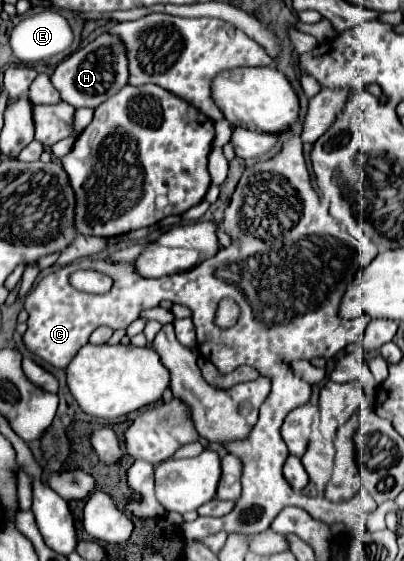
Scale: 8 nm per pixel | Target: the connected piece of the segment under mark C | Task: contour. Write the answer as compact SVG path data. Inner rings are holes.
M293 135L285 143L283 151L279 155L275 155L273 159L259 161L259 163L245 169L245 173L243 173L243 177L233 193L233 199L231 199L229 207L225 209L223 229L225 229L225 233L229 233L233 237L233 245L229 249L221 249L215 257L203 261L201 265L197 265L189 271L177 273L177 275L169 275L169 277L161 277L161 279L145 279L145 277L139 277L133 263L113 263L109 259L89 259L89 257L47 273L37 283L33 293L29 293L25 297L25 311L29 313L29 319L27 319L29 329L23 335L23 343L27 345L29 351L33 351L41 359L49 361L53 367L65 369L69 365L69 361L75 357L75 353L79 353L79 349L89 341L89 335L97 327L107 325L111 329L125 329L139 317L139 313L143 309L157 307L159 301L171 301L171 303L179 303L179 305L189 307L191 313L195 315L199 353L207 355L207 359L217 367L217 371L221 375L233 371L237 365L251 365L263 377L271 379L271 393L259 409L259 419L257 419L257 425L253 427L253 433L249 433L249 437L245 441L229 441L229 445L225 445L225 449L229 453L239 455L245 461L245 469L243 469L243 477L241 477L241 483L243 483L241 499L235 503L233 511L227 513L225 517L219 517L219 519L197 517L193 523L183 523L181 529L183 529L185 537L203 539L203 537L215 535L219 531L245 533L245 535L261 533L261 531L269 529L271 521L277 517L277 513L289 505L305 509L313 519L323 521L327 525L343 523L347 527L355 527L361 521L361 511L359 511L359 505L355 499L345 501L345 503L333 503L333 501L319 499L319 497L307 497L307 495L295 491L291 485L287 485L281 469L283 469L285 459L289 457L289 449L287 449L279 429L281 429L287 413L299 405L305 405L312 393L311 385L307 384L307 381L303 381L299 375L295 375L293 361L311 361L313 357L329 359L329 357L335 357L345 347L346 353L349 354L352 353L353 341L359 343L363 339L369 317L357 317L357 319L343 321L343 317L337 317L337 305L341 305L341 297L343 297L345 289L349 289L349 281L353 281L353 277L357 275L357 269L363 269L365 265L369 265L369 261L373 261L373 257L377 257L377 245L369 237L363 237L363 239L353 237L351 233L347 233L345 227L341 227L339 221L335 221L331 217L325 201L311 185L311 175L307 171L307 163L303 157L303 143L301 143L299 135ZM271 221L297 221L297 223L291 229L283 231L281 237L271 237ZM73 269L95 269L95 271L107 273L113 277L113 289L109 293L103 293L103 295L79 293L69 285L69 275L73 273ZM223 297L235 299L237 305L241 307L239 323L233 329L225 329L225 331L215 327L215 323L211 321L211 313L215 313L217 303Z

